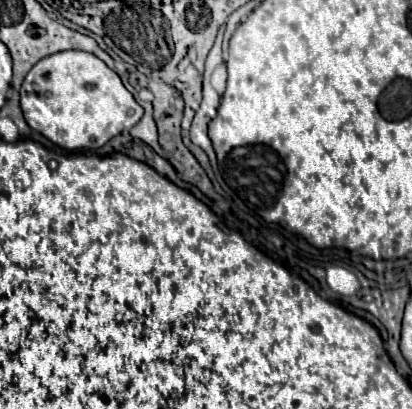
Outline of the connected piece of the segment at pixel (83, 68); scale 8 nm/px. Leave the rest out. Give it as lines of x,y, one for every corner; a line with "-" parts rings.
66,50
42,58
24,78
24,84
20,88
20,106
32,130
40,132
50,142
66,150
96,150
120,132
130,130
134,124
138,124
144,114
142,106
124,88
120,76
110,70
100,58
82,50

